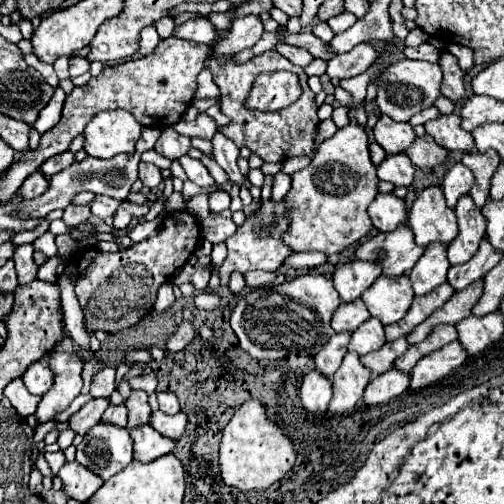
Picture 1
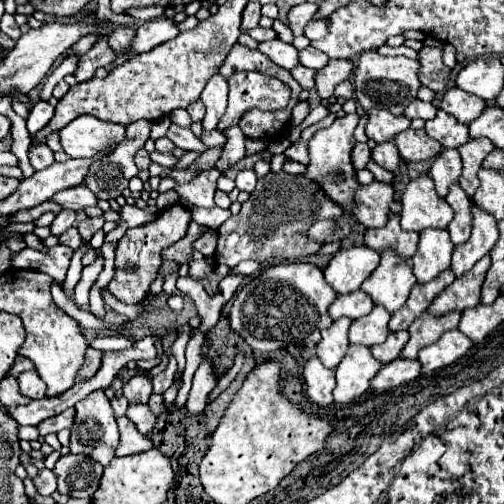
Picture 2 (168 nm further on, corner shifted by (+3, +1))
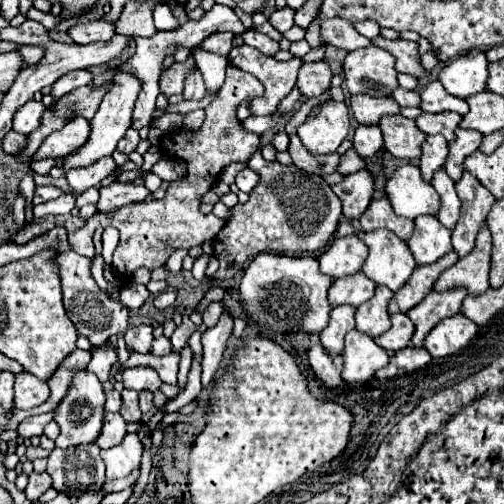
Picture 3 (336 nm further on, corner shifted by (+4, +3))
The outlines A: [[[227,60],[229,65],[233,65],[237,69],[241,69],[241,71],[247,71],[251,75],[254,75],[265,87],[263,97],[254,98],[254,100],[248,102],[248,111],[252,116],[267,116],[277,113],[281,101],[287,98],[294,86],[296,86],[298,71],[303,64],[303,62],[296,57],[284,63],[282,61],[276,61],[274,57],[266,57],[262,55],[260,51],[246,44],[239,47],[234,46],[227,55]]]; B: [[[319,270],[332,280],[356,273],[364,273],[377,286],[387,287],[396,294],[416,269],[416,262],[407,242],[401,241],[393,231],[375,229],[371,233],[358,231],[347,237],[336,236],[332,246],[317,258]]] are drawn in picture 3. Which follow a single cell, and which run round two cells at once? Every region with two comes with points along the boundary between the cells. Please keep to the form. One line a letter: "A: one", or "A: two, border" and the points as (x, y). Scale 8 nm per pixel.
A: one
B: two, border (357, 233), (356, 235), (368, 249), (361, 272)

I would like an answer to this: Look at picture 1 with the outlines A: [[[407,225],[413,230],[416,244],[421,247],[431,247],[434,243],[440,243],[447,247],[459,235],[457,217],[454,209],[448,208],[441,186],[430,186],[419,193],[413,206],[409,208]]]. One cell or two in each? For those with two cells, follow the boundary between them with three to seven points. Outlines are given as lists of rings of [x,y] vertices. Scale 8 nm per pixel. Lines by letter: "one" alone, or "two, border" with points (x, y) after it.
A: one

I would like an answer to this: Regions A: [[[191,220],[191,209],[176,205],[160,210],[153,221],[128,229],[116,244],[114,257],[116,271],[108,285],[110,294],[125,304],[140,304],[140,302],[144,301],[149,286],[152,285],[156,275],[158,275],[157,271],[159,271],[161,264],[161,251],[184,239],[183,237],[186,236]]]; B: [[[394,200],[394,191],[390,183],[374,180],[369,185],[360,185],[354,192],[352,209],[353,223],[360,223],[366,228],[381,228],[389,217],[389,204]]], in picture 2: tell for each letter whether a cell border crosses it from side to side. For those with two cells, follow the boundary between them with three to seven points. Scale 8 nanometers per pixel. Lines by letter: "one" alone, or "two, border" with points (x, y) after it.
A: one
B: one

